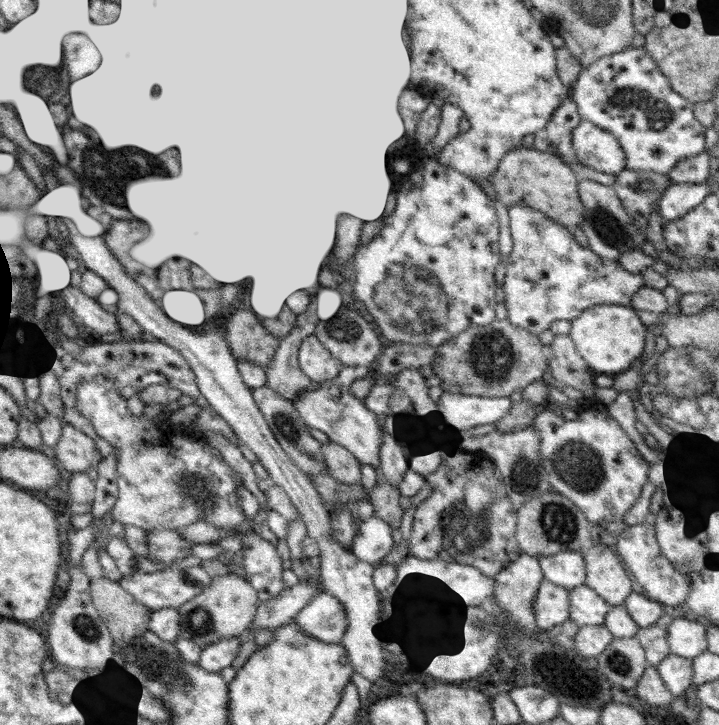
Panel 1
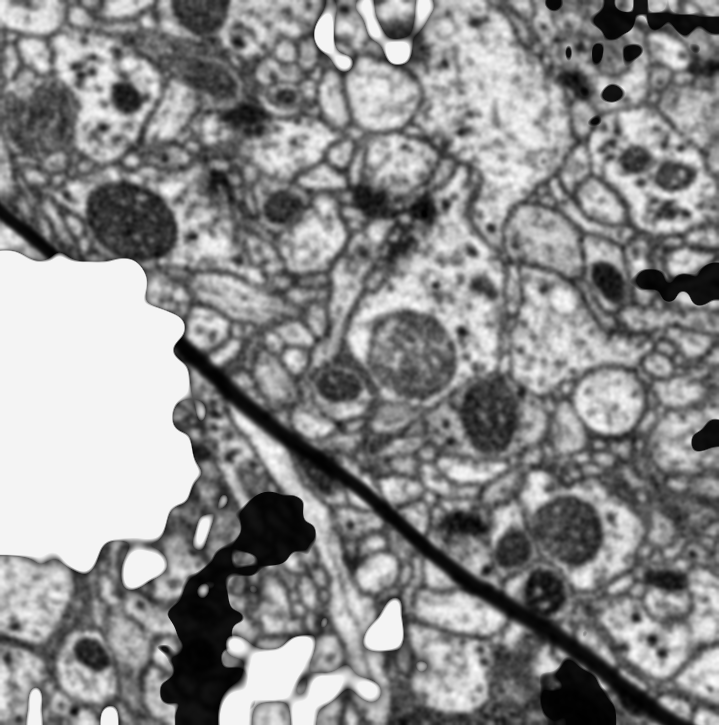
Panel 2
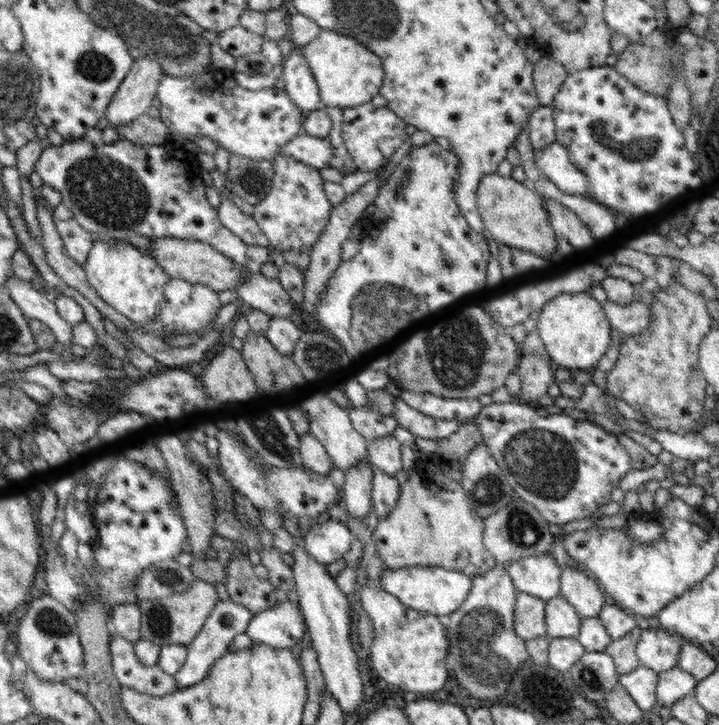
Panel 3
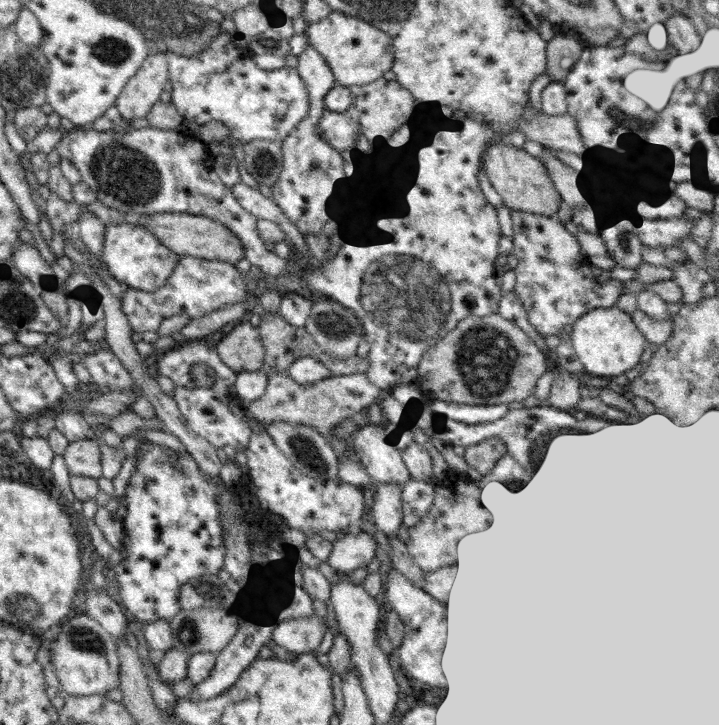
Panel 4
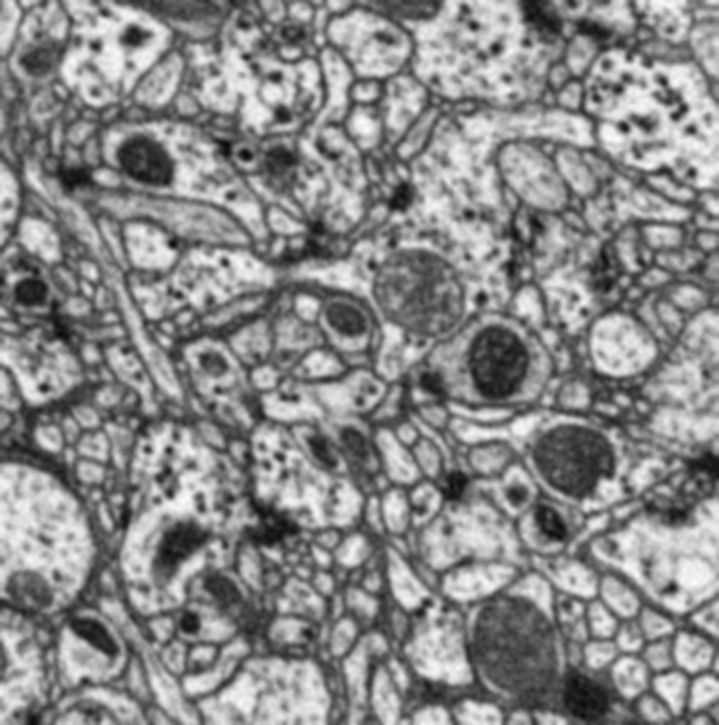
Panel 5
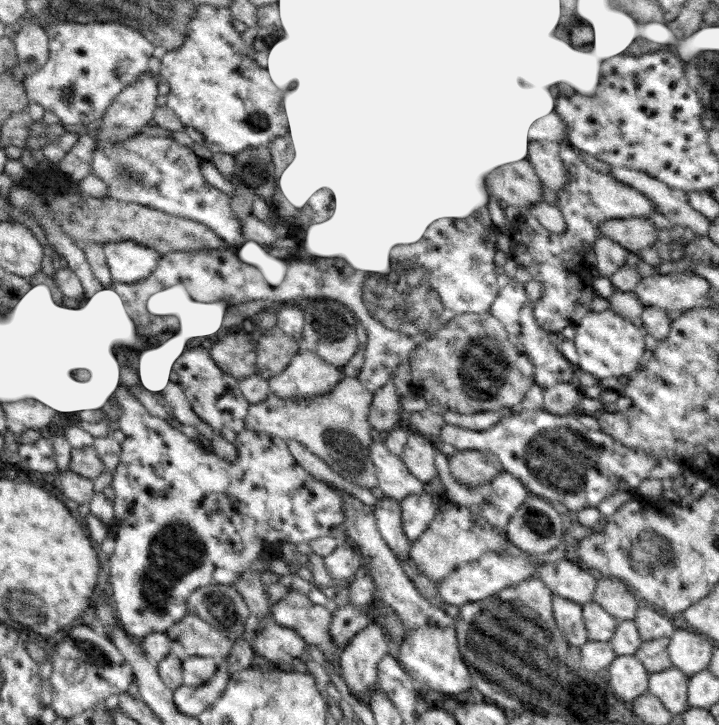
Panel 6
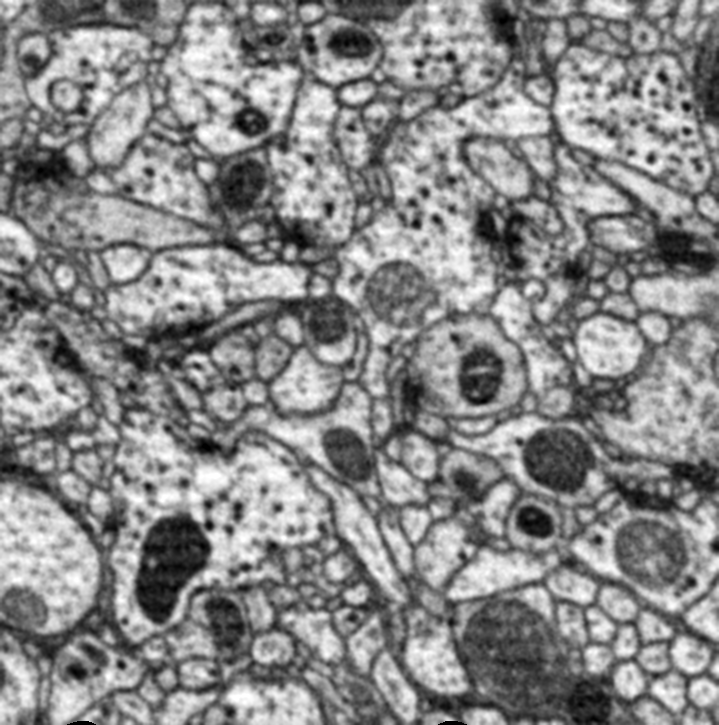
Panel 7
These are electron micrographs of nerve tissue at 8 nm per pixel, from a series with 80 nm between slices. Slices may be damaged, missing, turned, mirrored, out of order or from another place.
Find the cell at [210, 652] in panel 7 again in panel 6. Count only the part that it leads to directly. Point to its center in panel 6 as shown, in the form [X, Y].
[191, 637]

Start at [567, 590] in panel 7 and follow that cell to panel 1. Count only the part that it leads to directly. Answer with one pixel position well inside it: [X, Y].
[568, 569]

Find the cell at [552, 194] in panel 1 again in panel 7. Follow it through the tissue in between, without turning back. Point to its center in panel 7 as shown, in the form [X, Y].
[511, 177]

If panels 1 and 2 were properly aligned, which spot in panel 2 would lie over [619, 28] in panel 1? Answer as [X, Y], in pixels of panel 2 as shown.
[637, 85]

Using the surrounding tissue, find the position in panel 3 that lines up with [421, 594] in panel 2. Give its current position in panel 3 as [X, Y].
[379, 565]

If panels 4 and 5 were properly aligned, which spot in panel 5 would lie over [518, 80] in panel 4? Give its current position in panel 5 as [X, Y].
[540, 79]

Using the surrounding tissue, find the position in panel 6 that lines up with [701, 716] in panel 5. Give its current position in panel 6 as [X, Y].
[700, 711]

